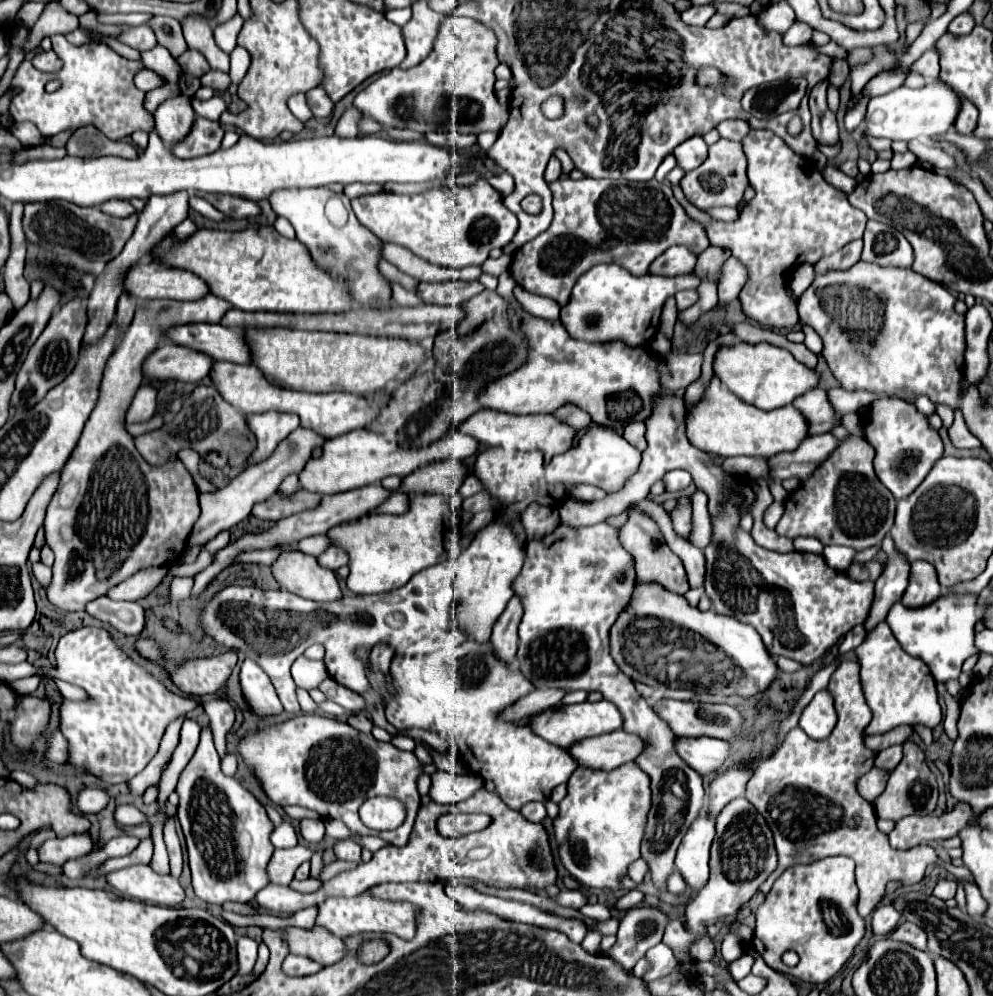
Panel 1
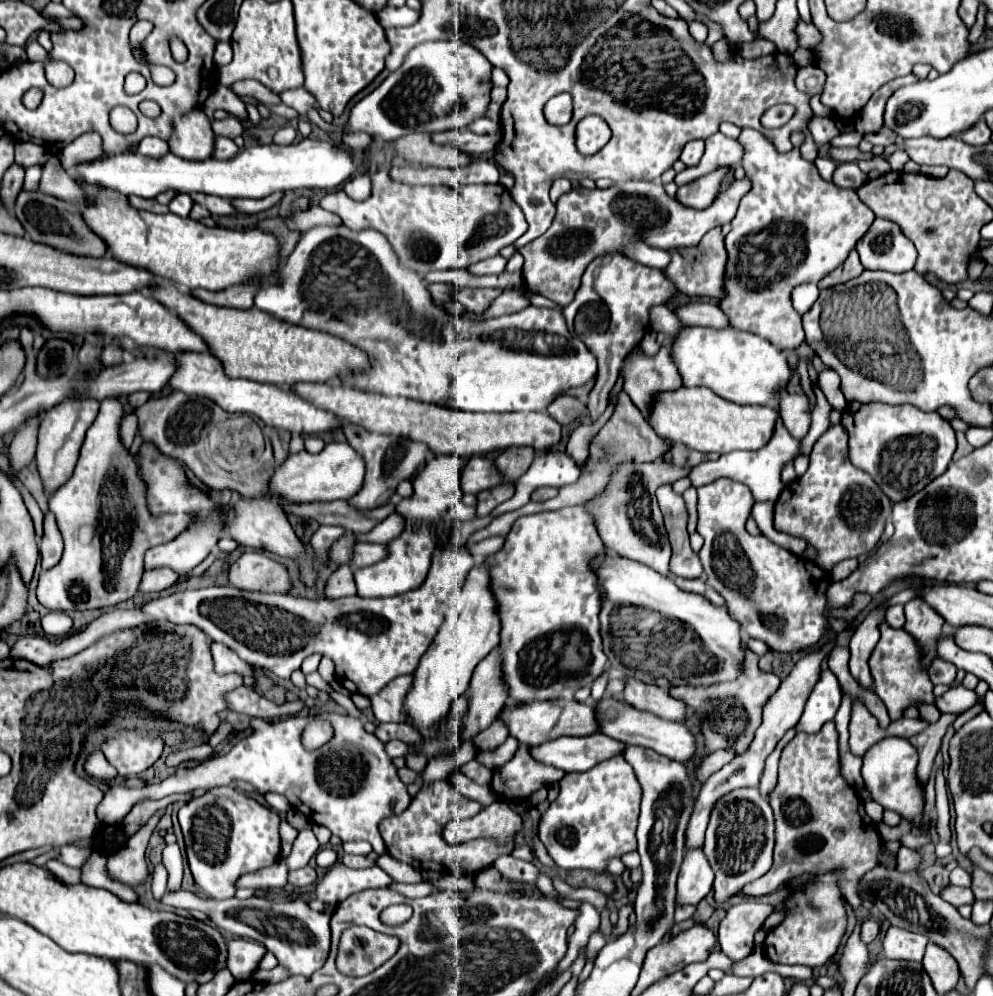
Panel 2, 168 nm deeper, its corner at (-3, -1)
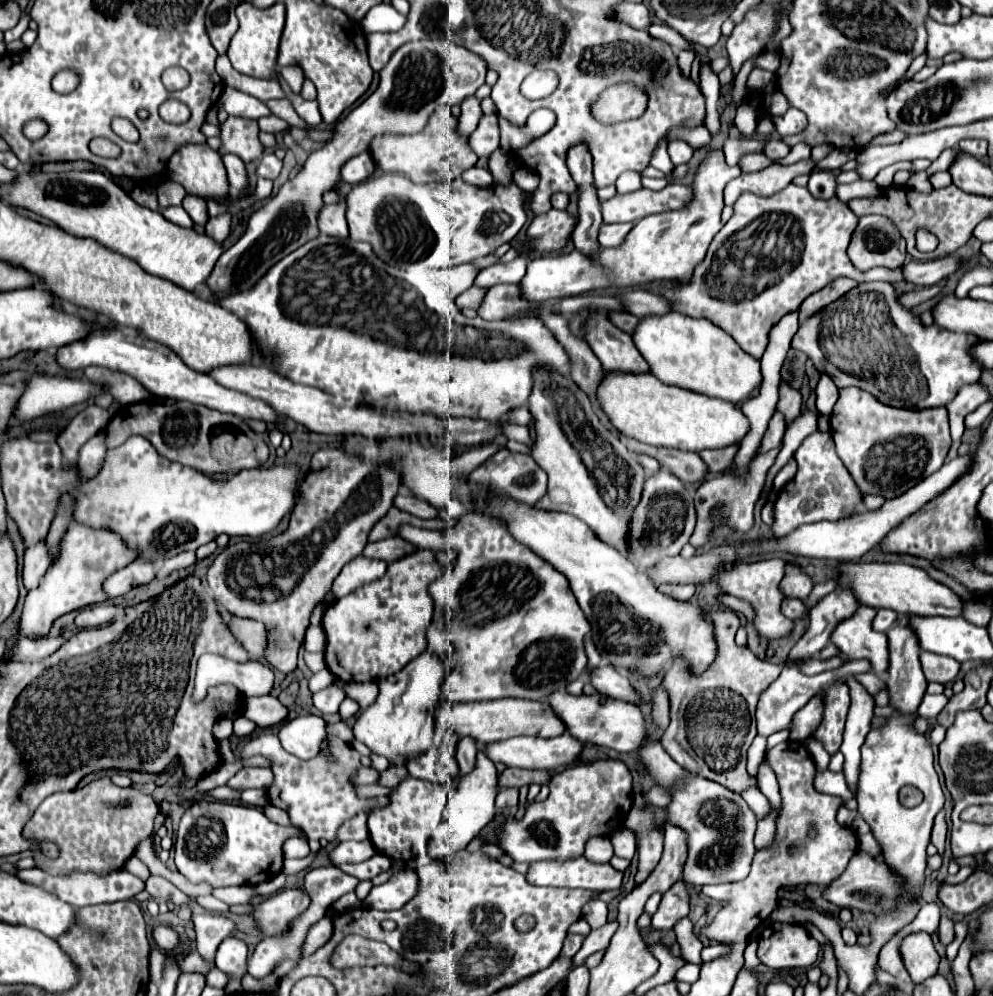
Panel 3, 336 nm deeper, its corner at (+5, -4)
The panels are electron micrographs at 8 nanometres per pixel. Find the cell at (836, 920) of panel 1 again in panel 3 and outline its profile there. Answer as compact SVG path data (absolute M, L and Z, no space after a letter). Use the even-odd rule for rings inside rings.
M771 923L759 935L757 957L771 969L811 967L819 959L819 943L803 925Z

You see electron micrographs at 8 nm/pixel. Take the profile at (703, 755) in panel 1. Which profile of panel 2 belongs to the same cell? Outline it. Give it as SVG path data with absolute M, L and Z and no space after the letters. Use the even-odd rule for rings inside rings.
M603 698L597 704L597 712L601 718L601 732L611 738L617 738L625 744L637 744L637 746L651 748L671 760L677 760L677 762L689 762L695 758L697 742L685 724L673 724L673 722L661 720L649 712L641 712L641 710L629 706L621 700L613 700L613 698Z

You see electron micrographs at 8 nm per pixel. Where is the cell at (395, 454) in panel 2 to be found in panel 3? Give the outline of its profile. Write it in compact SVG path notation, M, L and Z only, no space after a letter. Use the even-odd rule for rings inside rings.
M319 449L311 457L311 467L301 481L301 499L295 505L287 531L253 541L237 541L227 545L213 561L207 571L207 583L217 603L229 611L229 615L253 619L267 629L265 659L269 665L283 673L291 673L297 667L297 653L303 645L309 617L315 605L323 603L333 579L339 575L343 565L357 557L365 545L373 525L393 507L393 499L399 491L399 475L391 465L369 465L359 457L345 453L343 449Z

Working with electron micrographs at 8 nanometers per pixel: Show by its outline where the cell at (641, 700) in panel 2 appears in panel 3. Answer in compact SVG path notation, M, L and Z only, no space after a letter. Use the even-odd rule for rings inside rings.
M599 665L593 671L589 671L587 675L589 675L589 683L601 695L611 695L613 699L629 701L629 703L635 703L635 705L639 703L639 695L635 693L629 679L623 677L613 665Z

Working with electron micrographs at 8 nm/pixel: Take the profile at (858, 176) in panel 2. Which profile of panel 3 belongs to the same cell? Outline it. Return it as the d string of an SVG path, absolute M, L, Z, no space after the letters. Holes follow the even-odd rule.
M811 171L807 189L811 191L813 197L831 199L831 197L835 197L835 187L837 187L837 183L835 183L835 175L831 171Z

